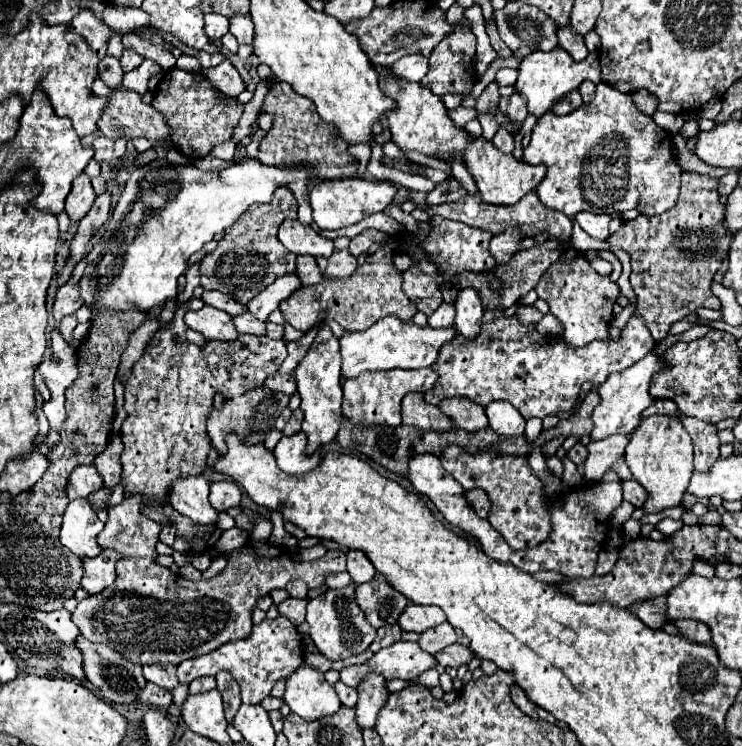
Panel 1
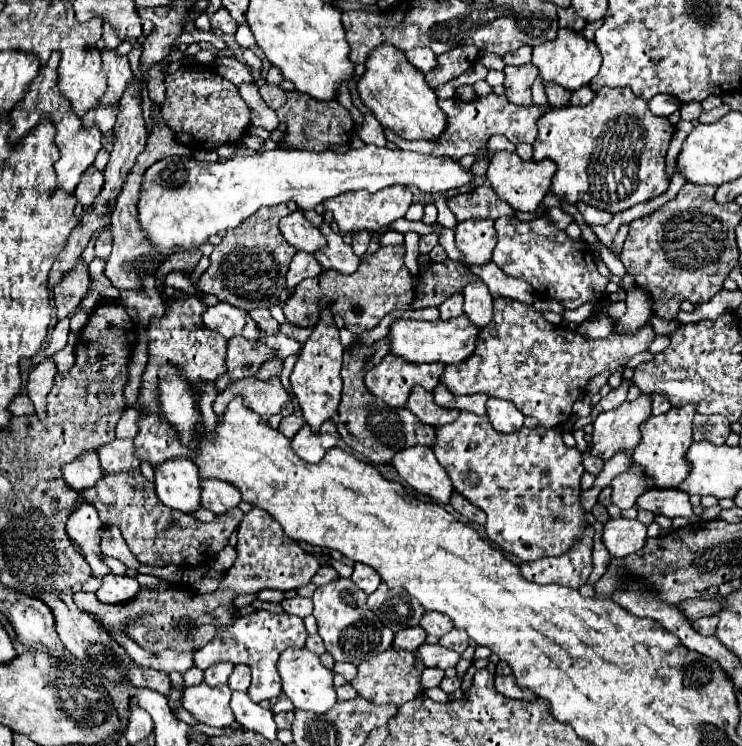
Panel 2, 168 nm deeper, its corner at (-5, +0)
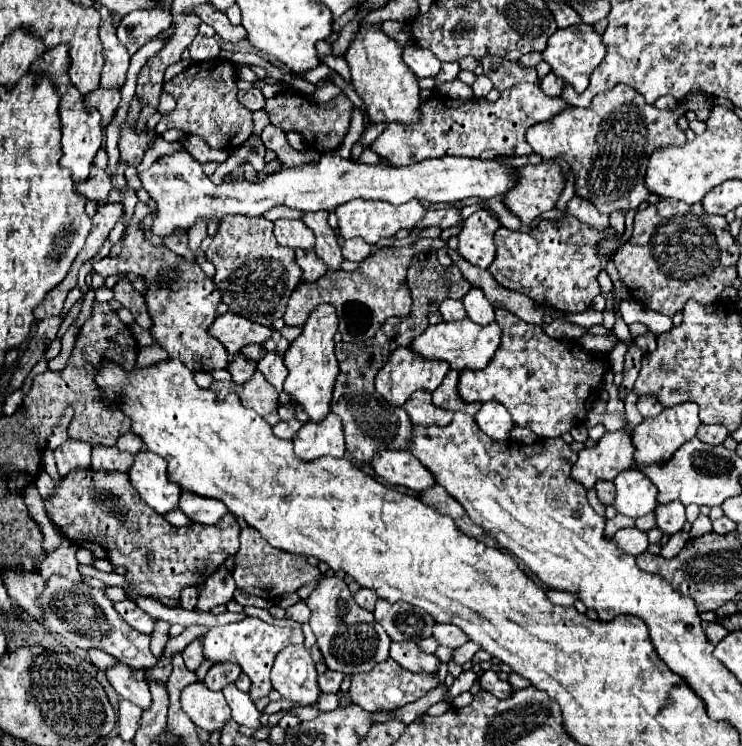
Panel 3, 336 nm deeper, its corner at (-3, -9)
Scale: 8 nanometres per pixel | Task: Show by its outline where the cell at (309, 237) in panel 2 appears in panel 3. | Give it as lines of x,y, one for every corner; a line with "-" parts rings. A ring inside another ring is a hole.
278,219
274,223
274,235
280,245
286,245
290,249
304,249
310,251
314,247
314,235
312,229
308,229
302,221
288,221

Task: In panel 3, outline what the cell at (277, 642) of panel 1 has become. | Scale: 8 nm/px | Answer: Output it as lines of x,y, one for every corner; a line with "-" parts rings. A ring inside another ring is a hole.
246,617
240,623
230,623
224,627
212,627
204,637
204,657
214,663
238,663
242,671
250,677
250,697
256,701
270,693
270,669
274,657
290,643
304,643
304,635
300,627
274,627
256,617

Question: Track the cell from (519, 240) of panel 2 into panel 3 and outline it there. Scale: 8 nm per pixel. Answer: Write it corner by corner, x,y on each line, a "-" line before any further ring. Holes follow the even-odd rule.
568,213
558,221
544,219
526,233
500,227
494,237
496,259
490,265
490,273
502,287
524,293
544,307
556,307
564,313
582,313
592,305
594,297
600,295
596,277
606,269
616,249
604,255
598,247
612,237
622,237
622,233
616,233
612,227
596,231
592,225
580,223

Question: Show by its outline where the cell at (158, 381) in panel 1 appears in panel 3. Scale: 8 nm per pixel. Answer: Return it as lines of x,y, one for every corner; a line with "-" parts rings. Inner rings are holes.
138,203
134,209
134,215
124,231
124,241
122,241
122,249
116,255
108,255
104,259
100,259
98,263
94,263
94,271
102,277
110,277
110,275
124,275
124,273
136,273
138,277
144,279
146,283
146,305
150,311
150,317
154,321
150,333
154,335
156,343
160,347
164,347
170,355
170,359
180,359
186,367
190,367
192,371
212,371
212,369
224,369
228,363
228,353
224,349
224,345
220,341
216,341
210,333
208,327
214,323
216,319
216,307
220,305
220,289
216,287
216,283
212,283
212,277
206,277
200,269
198,263
190,263
184,257
176,255
174,251
170,251
166,245
152,245
142,231
142,223
144,217
150,213
150,207
146,203

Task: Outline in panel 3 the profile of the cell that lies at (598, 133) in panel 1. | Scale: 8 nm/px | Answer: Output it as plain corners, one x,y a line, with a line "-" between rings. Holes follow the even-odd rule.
616,85
608,93
598,93
588,109
566,107
560,115
532,125
526,131
526,141
546,161
556,157
568,161
576,173
576,195
592,201
600,213
630,211
646,203
650,191
644,185
648,159
656,147
682,145
686,141
684,131
678,127
678,117
688,111
710,109
713,101
700,91
692,91
688,99
682,99
678,107
660,111
656,105
648,105
644,97
628,85

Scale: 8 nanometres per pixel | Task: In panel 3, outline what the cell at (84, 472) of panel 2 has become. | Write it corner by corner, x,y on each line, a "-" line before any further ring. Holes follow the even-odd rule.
64,441
58,449
54,449
54,459
56,459
56,467
58,473
62,477
66,477
70,471
74,469
84,469
90,467
90,451
92,447
88,443
80,443
80,441

